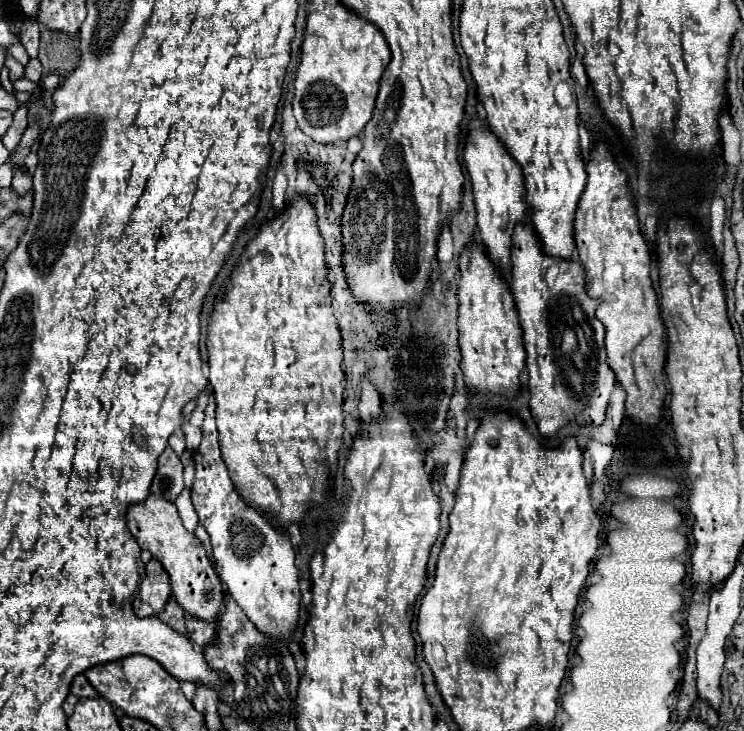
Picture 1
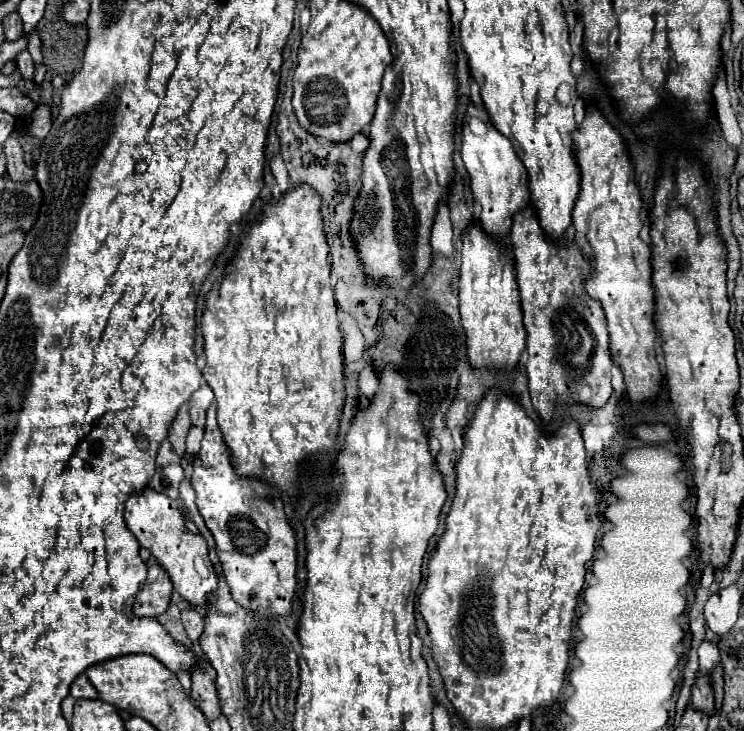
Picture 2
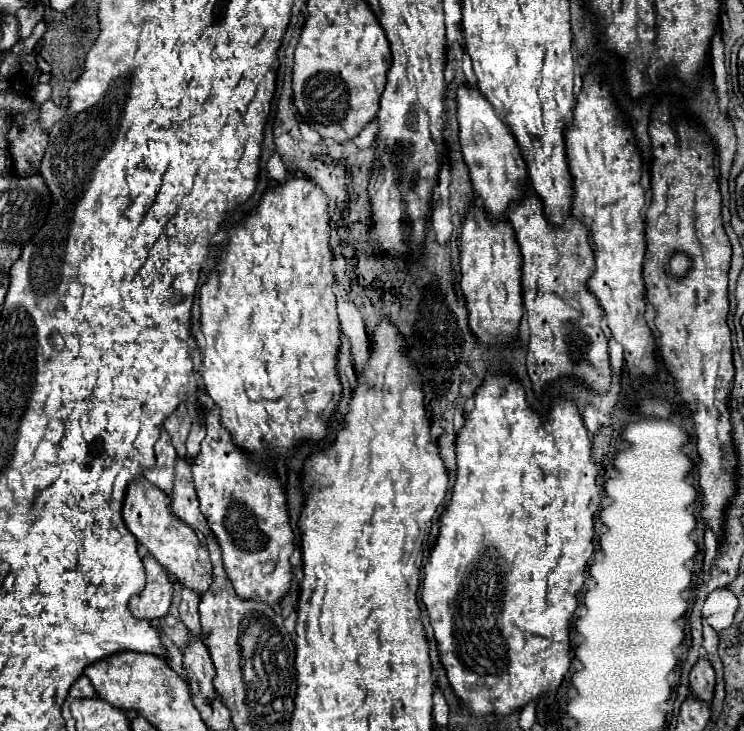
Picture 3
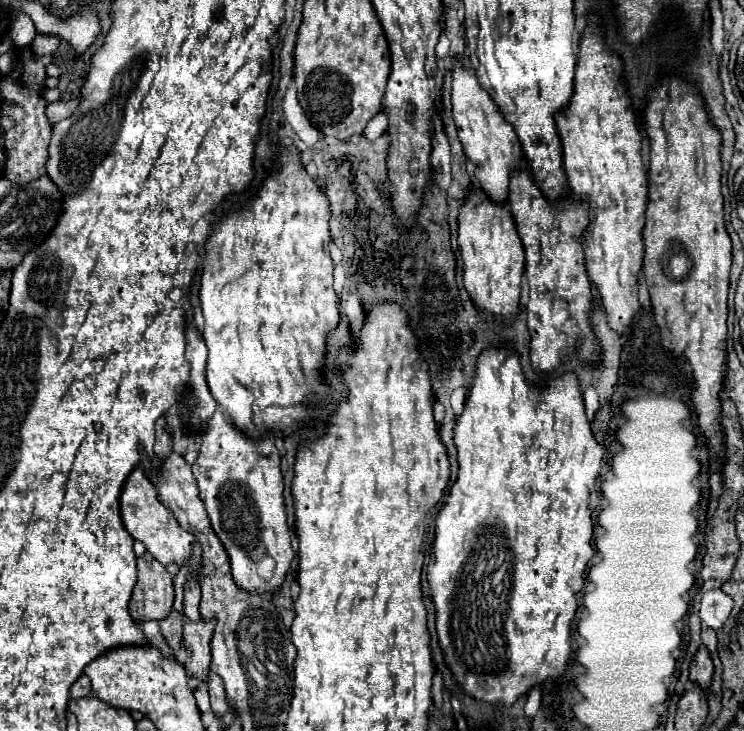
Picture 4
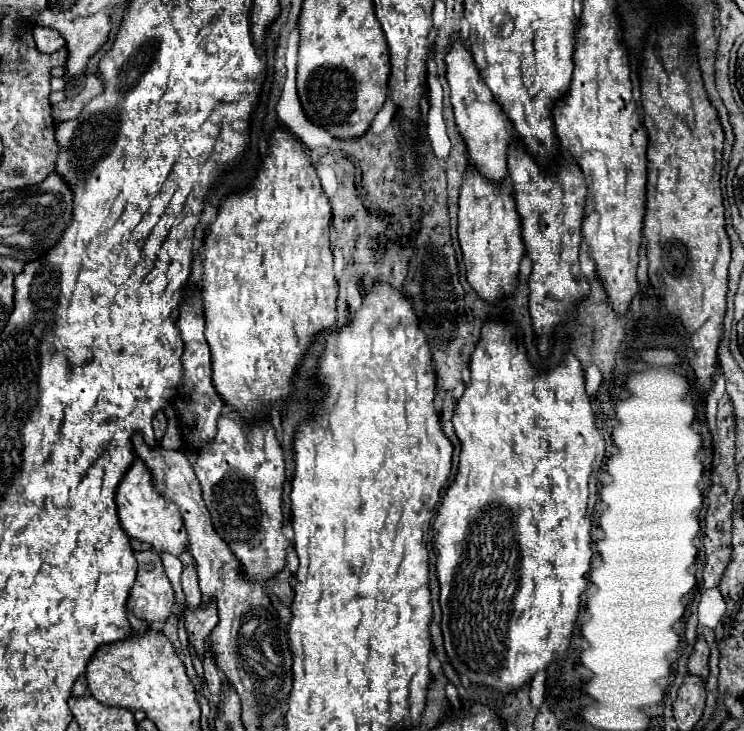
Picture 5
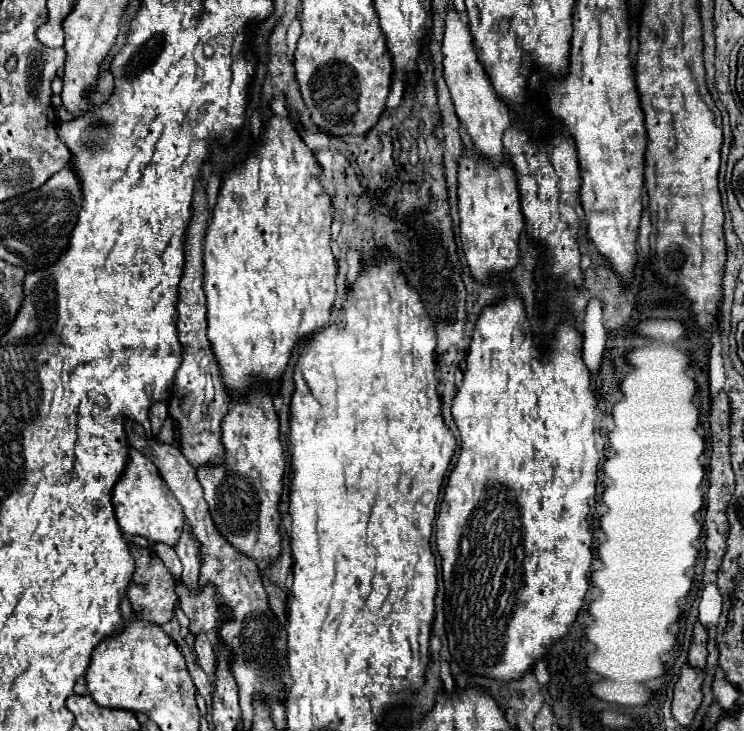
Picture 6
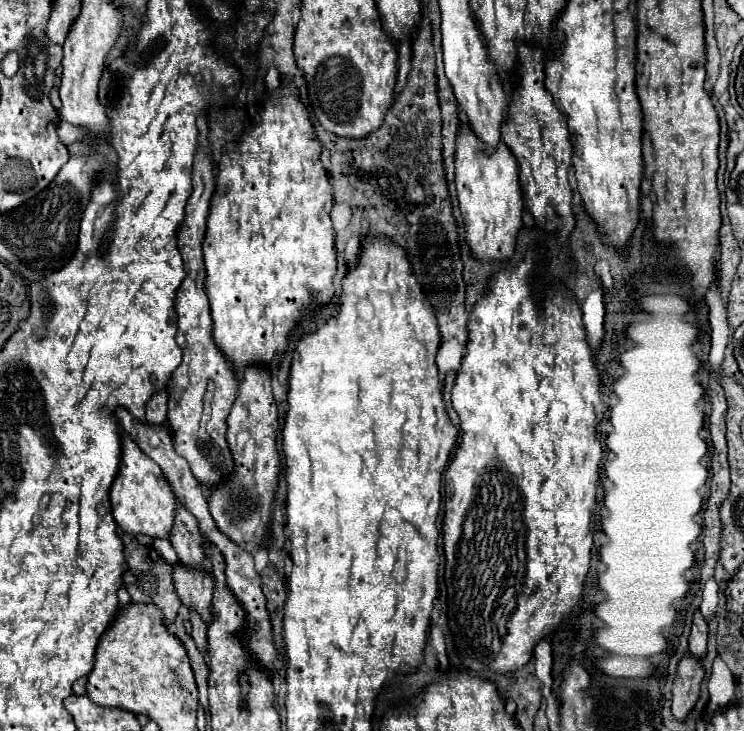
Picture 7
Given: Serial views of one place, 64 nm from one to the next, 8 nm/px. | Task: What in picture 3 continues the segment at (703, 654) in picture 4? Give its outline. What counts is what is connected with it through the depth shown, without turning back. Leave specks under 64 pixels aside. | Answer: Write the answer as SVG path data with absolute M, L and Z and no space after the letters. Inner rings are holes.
M700 658L690 672L690 692L692 692L692 696L706 702L708 706L712 704L712 698L714 698L714 670L712 670L712 664L704 658Z

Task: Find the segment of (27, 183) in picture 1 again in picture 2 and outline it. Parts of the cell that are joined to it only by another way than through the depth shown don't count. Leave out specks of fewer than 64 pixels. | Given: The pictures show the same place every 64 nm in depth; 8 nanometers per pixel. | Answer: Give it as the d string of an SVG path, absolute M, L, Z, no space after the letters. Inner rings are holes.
M20 118L18 126L14 128L14 132L10 134L9 138L3 145L3 152L6 155L6 170L10 174L10 178L14 182L20 182L20 184L26 184L34 178L34 168L26 164L24 160L24 150L22 150L22 144L18 140L20 136L20 128L24 124L24 118Z

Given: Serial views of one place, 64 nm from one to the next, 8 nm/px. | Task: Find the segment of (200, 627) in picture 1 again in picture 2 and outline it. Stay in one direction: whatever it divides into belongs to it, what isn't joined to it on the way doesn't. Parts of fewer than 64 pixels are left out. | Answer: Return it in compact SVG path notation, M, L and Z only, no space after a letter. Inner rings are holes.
M192 608L182 610L182 624L186 628L188 638L196 644L204 632L204 616L200 616L200 612L192 612Z

